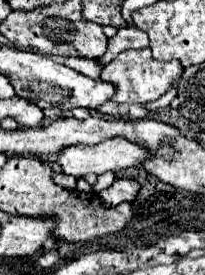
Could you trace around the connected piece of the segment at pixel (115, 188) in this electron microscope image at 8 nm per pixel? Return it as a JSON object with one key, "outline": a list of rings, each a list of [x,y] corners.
{"outline":[[[120,177],[116,179],[108,189],[104,189],[100,193],[104,205],[116,205],[116,203],[122,203],[122,201],[134,201],[136,195],[140,191],[140,183],[136,183],[134,179],[128,179],[128,177]]]}

